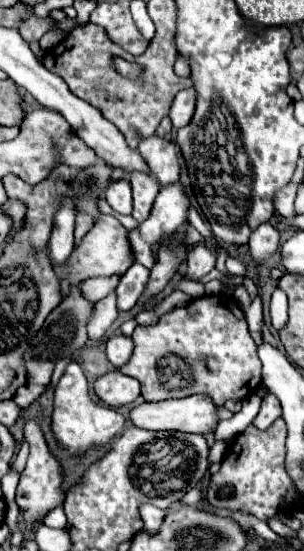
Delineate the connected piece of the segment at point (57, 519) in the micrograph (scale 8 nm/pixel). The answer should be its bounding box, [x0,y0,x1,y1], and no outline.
[45,508,67,528]

